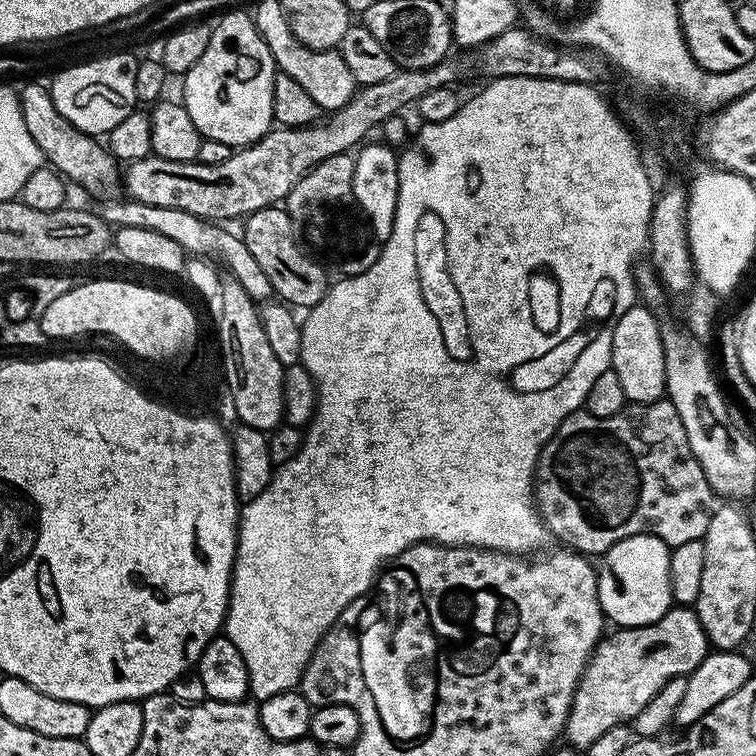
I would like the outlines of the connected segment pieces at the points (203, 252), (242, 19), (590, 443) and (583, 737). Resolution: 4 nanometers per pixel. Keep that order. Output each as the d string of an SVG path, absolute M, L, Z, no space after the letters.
M108 198L99 205L100 217L113 229L125 228L126 226L138 226L138 230L154 230L157 234L163 234L166 238L178 242L185 254L191 254L196 258L211 257L211 252L229 268L231 279L238 281L242 290L250 294L250 298L257 302L264 302L273 295L270 286L270 278L262 271L254 254L250 254L250 246L246 246L243 235L227 232L225 225L220 222L203 220L200 216L190 214L186 210L178 210L170 206L146 206L146 202L138 202L131 198Z
M225 11L220 21L212 24L210 42L206 50L188 72L183 73L184 97L182 103L190 114L190 122L199 130L201 137L214 142L226 142L234 150L256 143L273 127L274 78L278 71L276 59L270 54L270 46L262 42L256 23L244 12Z
M667 398L655 400L649 404L629 403L618 414L610 418L598 418L590 414L587 410L571 412L558 426L558 430L544 444L540 451L540 461L536 464L536 474L534 477L534 499L536 501L536 511L544 519L544 527L548 529L553 537L557 536L561 540L561 545L575 550L581 554L603 554L612 549L615 544L622 542L631 536L646 533L648 536L657 536L669 549L682 546L682 542L694 542L703 540L706 530L710 526L710 518L714 511L714 493L710 482L706 482L706 474L702 466L698 466L698 458L694 458L694 450L690 450L690 442L686 442L686 426L682 426L682 418L678 418L678 410Z
M673 606L662 618L658 618L658 622L637 628L617 627L612 631L592 651L576 687L572 709L568 715L566 740L580 750L587 750L591 744L598 742L598 738L602 738L606 730L614 730L631 722L638 710L642 710L642 706L646 706L646 702L650 702L650 698L654 698L654 694L658 694L658 690L662 690L662 686L666 686L670 678L691 674L708 657L710 651L702 622L698 622L698 614L692 606Z

